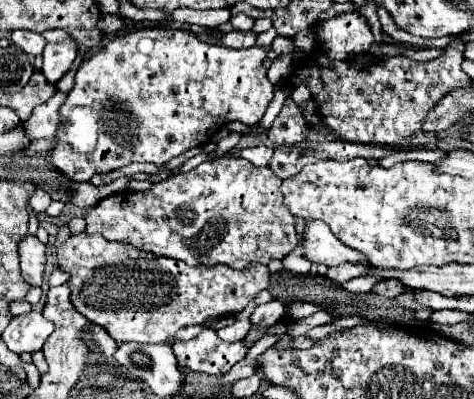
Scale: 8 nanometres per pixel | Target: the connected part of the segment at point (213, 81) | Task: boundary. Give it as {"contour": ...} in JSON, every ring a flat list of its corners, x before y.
{"contour":[[161,27,139,29,139,31,133,31,133,33,127,33,127,35,117,35,117,37,107,39,103,43,103,47,99,51,95,51,91,57,87,57,77,69,75,87,69,91,69,97,61,107,61,119,63,121,59,125,59,131,57,131,57,145,51,151,51,157,49,157,51,165,55,169,59,169,61,173,65,173,73,181,89,181,97,173,109,173,109,171,119,169,123,165,129,165,133,161,157,163,157,165,167,163,173,157,185,153,191,147,201,147,201,145,209,143,209,139,221,127,225,127,231,121,241,121,245,125,259,123,267,105,273,99,273,83,269,83,267,71,263,67,263,59,267,55,267,51,269,51,269,47,257,47,257,45,249,47,249,49,231,49,231,47,225,47,221,43,205,43,195,33,189,33,189,31,183,31,183,29,161,29]]}

